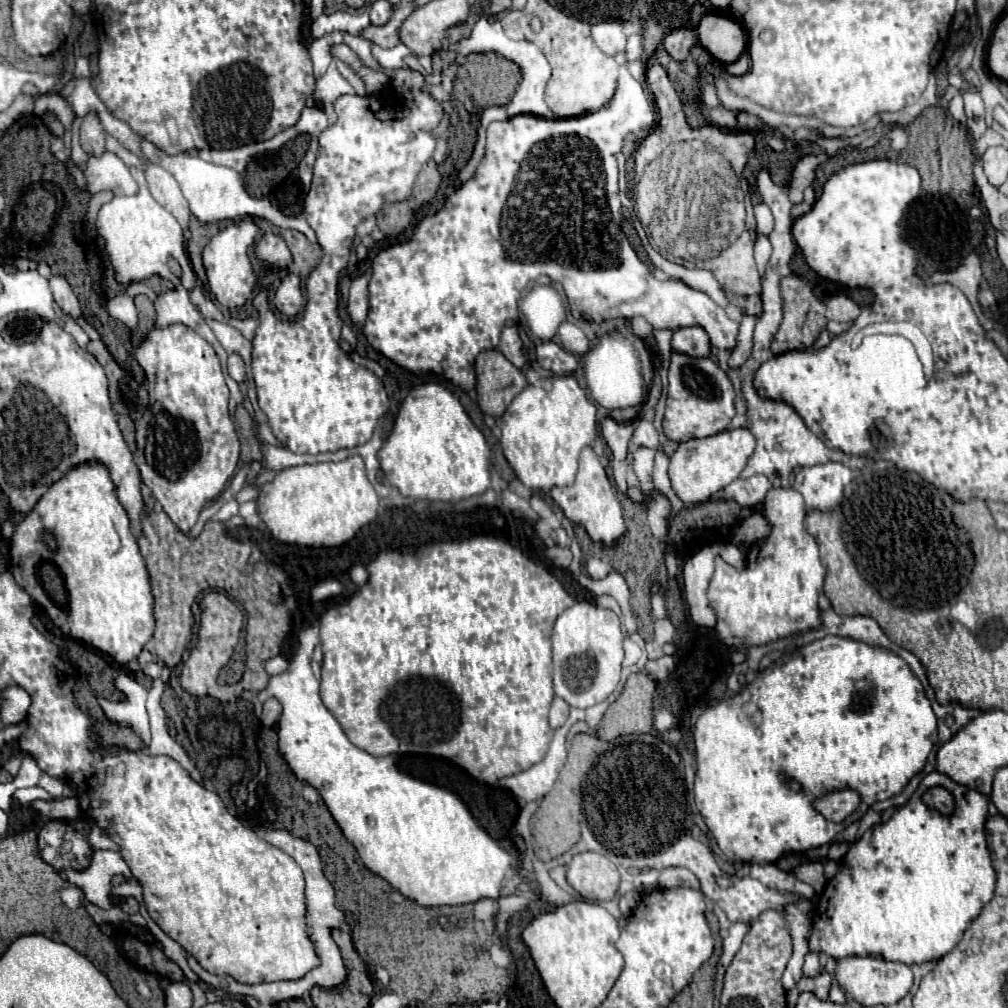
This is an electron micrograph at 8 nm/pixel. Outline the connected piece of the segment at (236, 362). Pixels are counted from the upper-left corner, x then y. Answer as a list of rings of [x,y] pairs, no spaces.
[[[232,352],[228,356],[228,374],[236,380],[236,382],[242,382],[244,380],[244,362],[240,358],[240,354]]]

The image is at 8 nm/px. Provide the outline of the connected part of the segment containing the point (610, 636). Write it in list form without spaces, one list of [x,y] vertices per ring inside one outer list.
[[[576,602],[556,620],[552,632],[554,646],[554,692],[574,708],[590,708],[606,700],[620,682],[620,666],[624,658],[622,650],[622,626],[618,616],[590,602]]]

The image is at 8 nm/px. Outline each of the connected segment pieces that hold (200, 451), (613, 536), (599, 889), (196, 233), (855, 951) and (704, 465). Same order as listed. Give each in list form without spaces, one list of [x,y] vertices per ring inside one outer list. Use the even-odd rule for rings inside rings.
[[[184,324],[154,328],[136,350],[136,360],[146,372],[150,394],[148,412],[136,426],[146,442],[146,464],[154,472],[148,488],[170,520],[188,532],[204,504],[224,490],[238,464],[240,444],[228,412],[224,374],[214,348]]]
[[[590,446],[584,448],[580,454],[580,466],[578,466],[576,482],[572,486],[566,486],[566,488],[552,488],[550,496],[562,508],[564,516],[570,522],[580,524],[588,532],[592,542],[600,542],[602,546],[616,546],[618,540],[624,536],[626,524],[622,518],[622,506],[616,498],[612,484],[608,482],[604,466],[600,464],[596,452]]]
[[[596,852],[576,854],[568,866],[568,884],[586,900],[612,900],[618,892],[620,872],[606,858]]]
[[[190,218],[192,238],[190,238],[190,244],[188,244],[188,252],[190,252],[194,272],[196,272],[196,276],[200,278],[202,284],[206,284],[206,274],[204,274],[204,268],[202,268],[202,250],[208,244],[210,236],[214,236],[216,232],[218,232],[216,224],[202,224],[196,218]]]
[[[930,772],[924,776],[924,780],[920,782],[918,790],[912,794],[912,798],[908,800],[908,804],[900,806],[894,816],[886,822],[886,824],[876,824],[872,826],[858,842],[852,844],[852,848],[848,850],[848,854],[840,860],[840,870],[838,874],[826,882],[820,898],[818,898],[818,908],[816,908],[816,920],[812,926],[812,936],[810,936],[810,950],[816,952],[824,952],[828,956],[834,956],[836,960],[840,958],[848,958],[848,956],[872,956],[872,958],[882,958],[882,960],[892,960],[892,962],[902,962],[902,964],[922,964],[928,960],[938,960],[944,954],[948,954],[964,936],[966,928],[970,926],[970,920],[976,918],[976,914],[980,914],[980,910],[990,902],[992,894],[994,894],[994,886],[996,886],[996,872],[992,870],[992,862],[990,862],[990,852],[988,852],[988,844],[984,838],[984,822],[988,816],[988,798],[968,786],[956,784],[954,780],[950,780],[946,774],[940,772]],[[932,786],[944,786],[946,790],[952,792],[954,800],[956,800],[956,812],[952,816],[942,816],[940,812],[928,808],[922,802],[922,794],[932,788]]]
[[[744,428],[724,430],[708,438],[688,440],[678,444],[676,452],[670,456],[670,468],[668,468],[674,492],[684,504],[696,504],[708,500],[712,494],[716,494],[718,490],[722,490],[724,486],[728,486],[732,480],[740,476],[748,458],[754,452],[754,446],[756,440]]]

